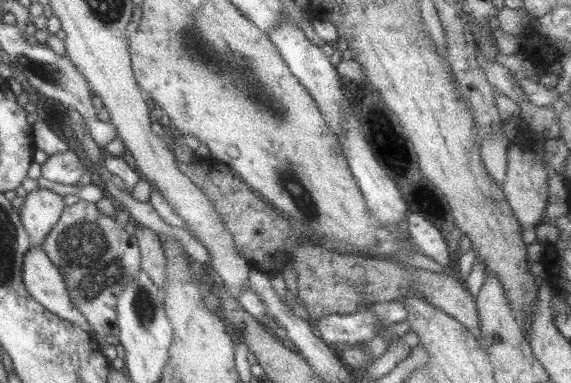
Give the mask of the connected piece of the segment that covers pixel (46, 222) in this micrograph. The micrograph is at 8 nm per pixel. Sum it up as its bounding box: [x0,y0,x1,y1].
[20,188,64,248]

